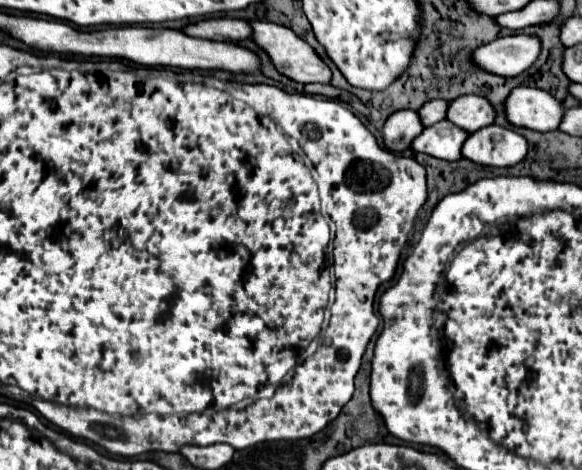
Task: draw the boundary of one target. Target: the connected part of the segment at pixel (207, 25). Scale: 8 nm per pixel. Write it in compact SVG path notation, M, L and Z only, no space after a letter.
M209 18L199 20L181 28L187 36L205 38L215 42L239 42L251 36L251 26L247 20L231 20L231 18Z

